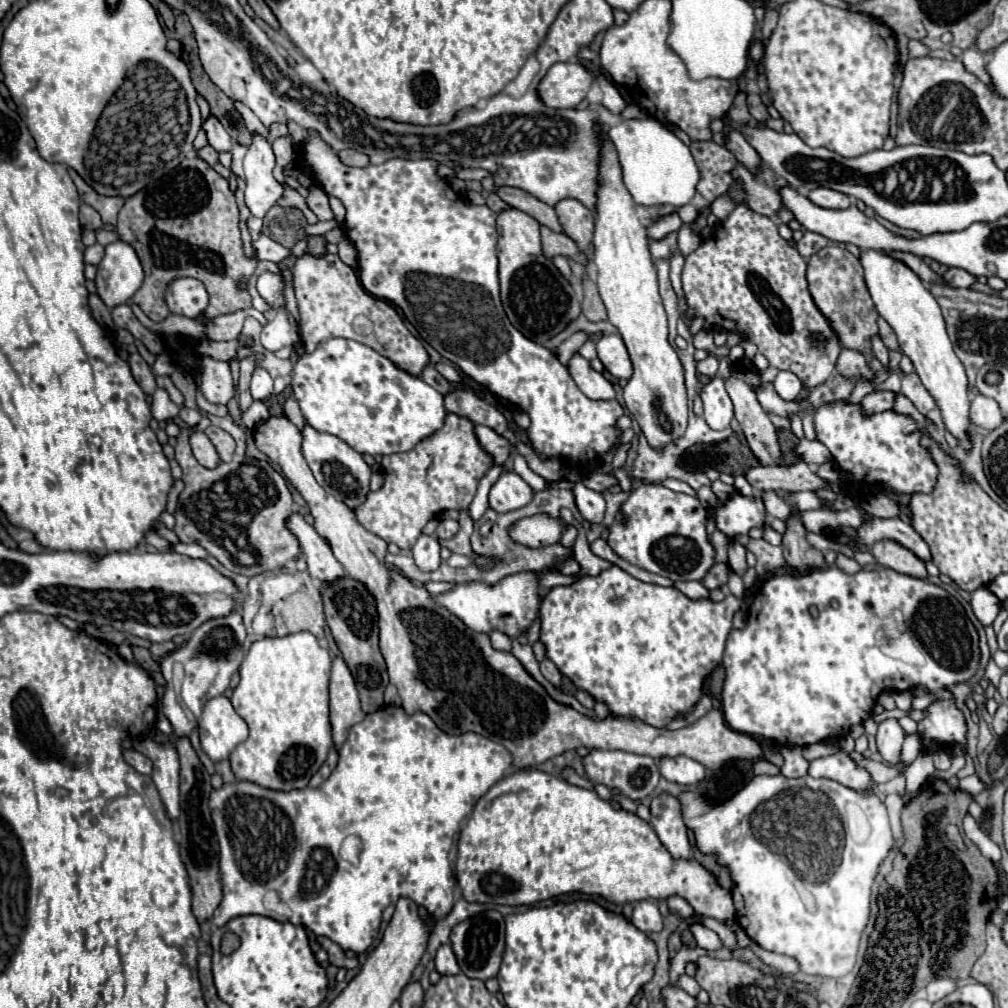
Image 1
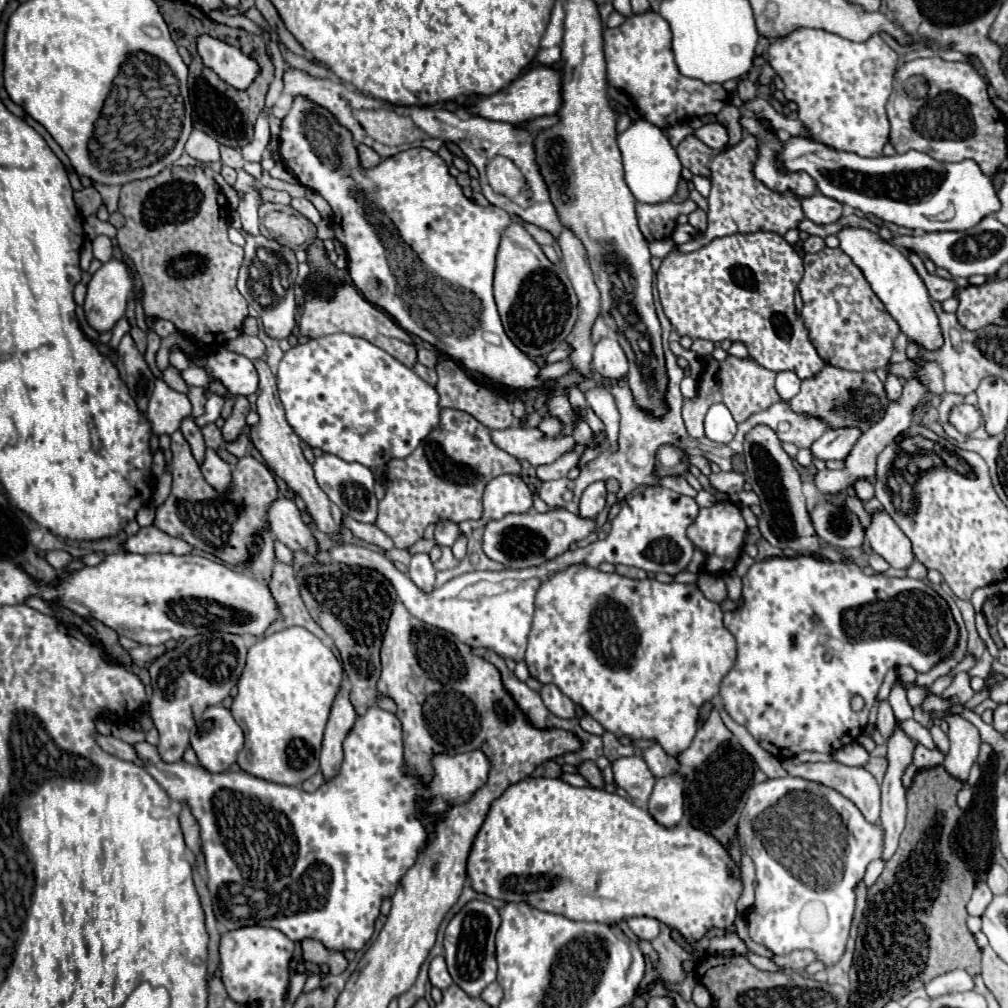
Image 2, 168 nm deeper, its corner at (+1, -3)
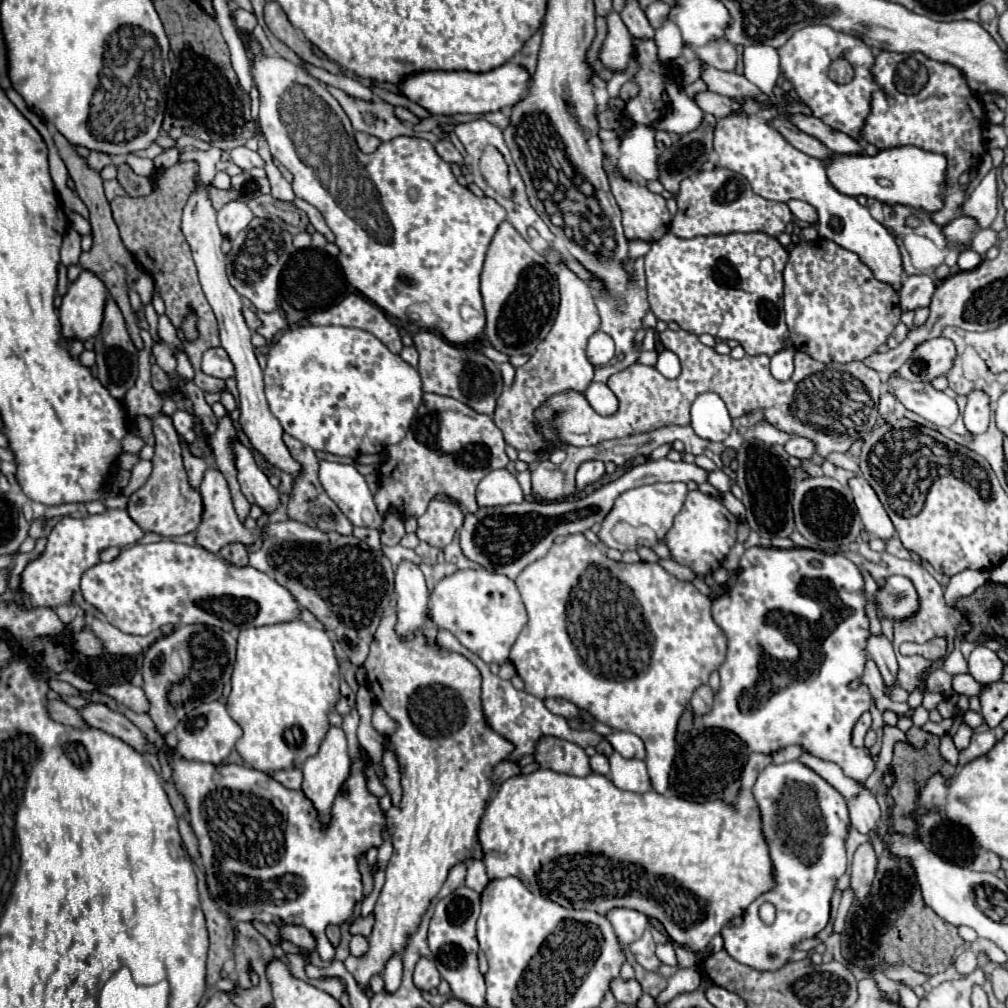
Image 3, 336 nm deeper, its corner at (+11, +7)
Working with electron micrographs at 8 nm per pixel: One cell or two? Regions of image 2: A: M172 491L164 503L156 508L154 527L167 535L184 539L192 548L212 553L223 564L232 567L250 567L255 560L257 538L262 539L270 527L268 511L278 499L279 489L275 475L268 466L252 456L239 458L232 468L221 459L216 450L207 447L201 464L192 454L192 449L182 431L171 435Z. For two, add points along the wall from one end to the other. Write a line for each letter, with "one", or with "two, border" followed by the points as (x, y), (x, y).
A: two, border (199, 464), (201, 475), (218, 491), (228, 488), (230, 470), (232, 468)

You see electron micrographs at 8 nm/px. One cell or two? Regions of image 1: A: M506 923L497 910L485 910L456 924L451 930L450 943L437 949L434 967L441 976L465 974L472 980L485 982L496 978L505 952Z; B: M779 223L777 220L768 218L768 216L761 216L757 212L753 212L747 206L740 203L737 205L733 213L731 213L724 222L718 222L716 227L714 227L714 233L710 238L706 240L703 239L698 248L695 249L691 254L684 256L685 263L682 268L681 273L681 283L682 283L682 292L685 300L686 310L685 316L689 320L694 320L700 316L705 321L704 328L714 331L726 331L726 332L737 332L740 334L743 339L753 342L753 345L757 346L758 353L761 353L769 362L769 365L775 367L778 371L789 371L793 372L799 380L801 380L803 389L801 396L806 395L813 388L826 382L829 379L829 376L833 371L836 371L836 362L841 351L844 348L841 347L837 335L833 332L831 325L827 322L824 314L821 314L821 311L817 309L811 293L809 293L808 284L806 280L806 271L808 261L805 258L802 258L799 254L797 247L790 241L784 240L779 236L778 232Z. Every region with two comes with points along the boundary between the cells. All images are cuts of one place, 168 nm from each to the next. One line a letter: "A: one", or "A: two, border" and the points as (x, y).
A: two, border (450, 943), (454, 958), (460, 972)
B: one

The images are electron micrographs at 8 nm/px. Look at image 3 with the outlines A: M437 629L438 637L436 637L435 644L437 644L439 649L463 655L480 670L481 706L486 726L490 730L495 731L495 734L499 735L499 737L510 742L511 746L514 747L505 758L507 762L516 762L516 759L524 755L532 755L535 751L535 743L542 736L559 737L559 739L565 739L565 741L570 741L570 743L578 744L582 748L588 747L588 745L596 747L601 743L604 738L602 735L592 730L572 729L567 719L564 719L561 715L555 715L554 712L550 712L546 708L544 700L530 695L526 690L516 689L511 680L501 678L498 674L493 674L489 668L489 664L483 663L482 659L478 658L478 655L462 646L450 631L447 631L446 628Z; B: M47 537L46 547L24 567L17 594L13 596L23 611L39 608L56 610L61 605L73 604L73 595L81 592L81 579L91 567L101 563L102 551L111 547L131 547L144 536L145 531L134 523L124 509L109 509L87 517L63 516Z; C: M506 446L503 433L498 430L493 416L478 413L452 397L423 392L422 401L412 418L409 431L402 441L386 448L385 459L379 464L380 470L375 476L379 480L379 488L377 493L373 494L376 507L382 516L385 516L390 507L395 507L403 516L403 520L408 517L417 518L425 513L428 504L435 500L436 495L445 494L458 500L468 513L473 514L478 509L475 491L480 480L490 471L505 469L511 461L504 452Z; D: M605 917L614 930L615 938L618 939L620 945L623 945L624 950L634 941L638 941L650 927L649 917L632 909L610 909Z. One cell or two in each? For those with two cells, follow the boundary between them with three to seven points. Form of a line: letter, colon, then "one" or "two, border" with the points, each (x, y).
A: one
B: one
C: one
D: one

